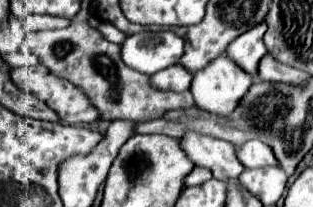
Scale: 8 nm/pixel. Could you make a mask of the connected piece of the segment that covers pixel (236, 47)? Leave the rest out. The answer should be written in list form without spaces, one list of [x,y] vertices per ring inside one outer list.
[[[265,23],[249,29],[247,33],[239,35],[235,41],[231,41],[229,47],[227,47],[227,51],[225,51],[225,55],[231,61],[235,61],[235,65],[239,65],[241,69],[245,69],[245,73],[249,73],[253,79],[257,79],[259,61],[267,53],[267,49],[263,45],[263,33],[265,33],[265,29],[267,29]]]

